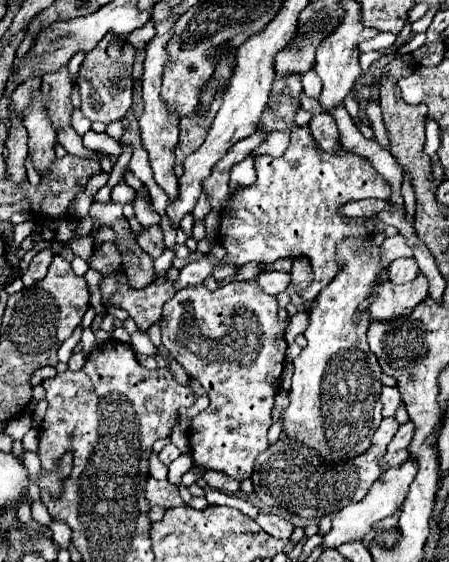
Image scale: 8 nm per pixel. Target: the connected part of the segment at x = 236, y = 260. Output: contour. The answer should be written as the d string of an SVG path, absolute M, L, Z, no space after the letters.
M280 94L276 104L266 104L258 130L290 130L290 146L280 158L272 158L268 154L254 158L254 168L258 174L256 184L236 188L222 210L218 240L228 252L226 258L216 260L215 256L207 254L202 260L190 262L180 270L180 276L174 282L176 290L204 284L204 280L212 276L218 262L242 266L246 262L268 264L278 258L306 256L314 270L314 282L302 290L300 296L304 300L314 300L314 296L318 296L318 292L338 274L336 246L346 236L368 238L371 235L364 226L348 227L348 218L338 210L344 204L362 198L388 198L390 184L374 170L368 158L352 154L342 146L338 146L332 154L320 150L312 140L308 126L298 126L294 122L298 108L300 102L286 94Z

